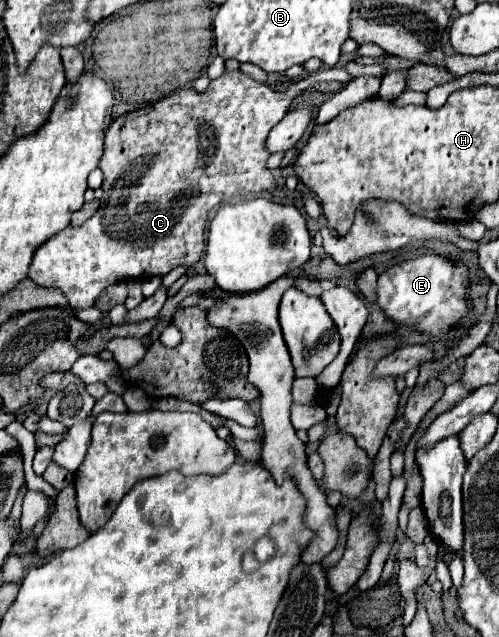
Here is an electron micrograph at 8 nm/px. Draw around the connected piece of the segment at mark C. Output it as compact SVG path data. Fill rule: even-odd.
M234 70L234 72L226 72L222 74L220 78L212 80L210 86L206 88L206 92L196 92L192 88L186 88L186 90L178 90L162 100L158 100L156 104L152 104L150 112L148 114L130 114L130 116L122 116L118 120L114 120L110 124L110 128L106 130L106 138L104 138L104 154L100 158L100 170L104 172L104 184L102 184L102 190L104 190L104 196L100 200L100 208L98 212L86 220L82 226L68 226L64 232L56 234L54 238L50 238L46 244L42 244L36 254L34 254L34 260L32 260L32 266L30 266L30 274L28 278L34 280L38 286L44 286L44 288L58 288L64 292L66 300L68 300L68 306L72 308L92 308L96 304L96 300L100 298L102 290L106 290L110 284L116 284L116 282L122 282L122 280L132 280L132 278L150 278L150 276L164 276L168 274L172 268L180 266L180 264L188 264L188 266L194 266L202 254L204 254L204 248L206 248L206 222L208 222L208 216L210 212L220 204L220 202L226 202L226 200L234 200L234 198L244 198L248 194L256 194L256 192L262 192L262 190L270 190L272 194L278 192L276 184L274 184L274 176L272 176L272 170L266 168L266 160L268 160L268 152L264 148L264 142L266 142L266 136L268 132L284 118L284 114L288 112L288 106L292 102L292 98L302 92L304 88L308 88L310 78L306 80L300 80L296 84L292 84L286 92L274 92L268 84L262 84L262 82L256 82L252 80L250 76L242 74L240 70Z

